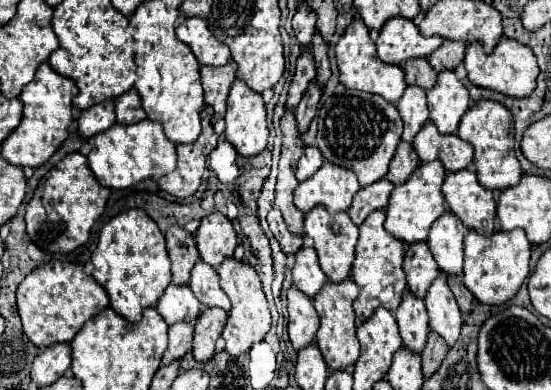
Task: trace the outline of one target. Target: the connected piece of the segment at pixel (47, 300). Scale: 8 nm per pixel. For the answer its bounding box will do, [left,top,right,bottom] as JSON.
[17,259,107,347]

